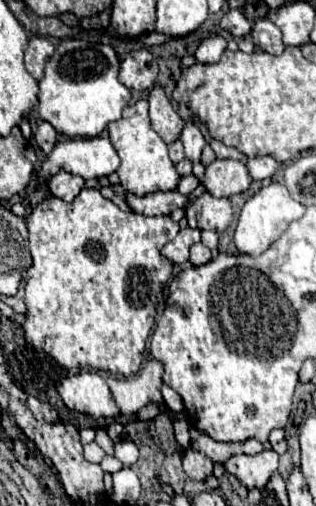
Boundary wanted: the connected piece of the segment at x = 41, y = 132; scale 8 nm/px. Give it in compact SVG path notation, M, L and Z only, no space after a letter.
M39 122L39 128L37 128L37 134L35 134L35 142L39 144L39 148L49 154L57 142L57 132L55 128L49 124L49 122Z

